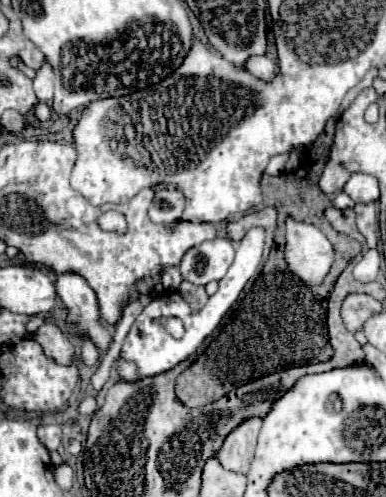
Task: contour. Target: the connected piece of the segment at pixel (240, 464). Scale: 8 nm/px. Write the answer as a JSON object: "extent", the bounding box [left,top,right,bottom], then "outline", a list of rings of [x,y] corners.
{"extent":[217,418,261,474],"outline":[[[255,418],[255,420],[245,420],[235,432],[231,432],[231,436],[227,436],[217,456],[225,470],[231,470],[237,474],[249,472],[259,430],[261,430],[261,420]]]}

